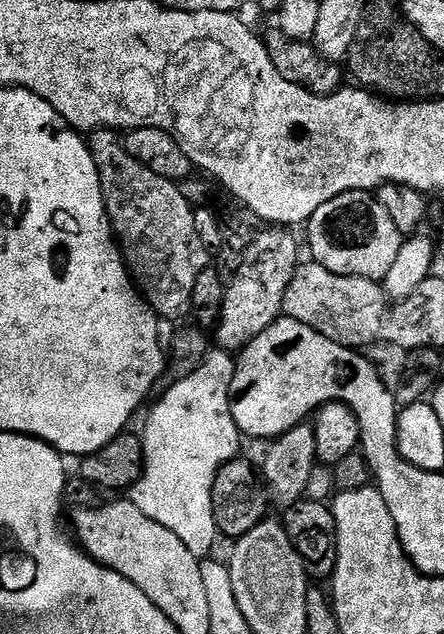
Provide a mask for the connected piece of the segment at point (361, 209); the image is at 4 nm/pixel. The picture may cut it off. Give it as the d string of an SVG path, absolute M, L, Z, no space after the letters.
M352 190L335 196L335 200L327 200L319 212L311 215L307 229L312 261L339 276L384 280L387 272L391 272L391 264L395 264L399 256L403 241L403 235L399 228L395 228L383 204L379 204L372 193L363 190Z

